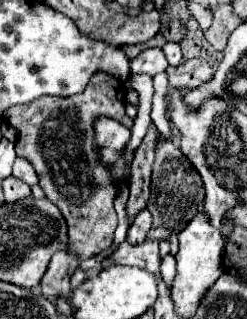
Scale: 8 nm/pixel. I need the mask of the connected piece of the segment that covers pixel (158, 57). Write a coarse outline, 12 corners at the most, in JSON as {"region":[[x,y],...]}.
{"region":[[161,48],[130,60],[132,74],[158,74],[168,68]]}

